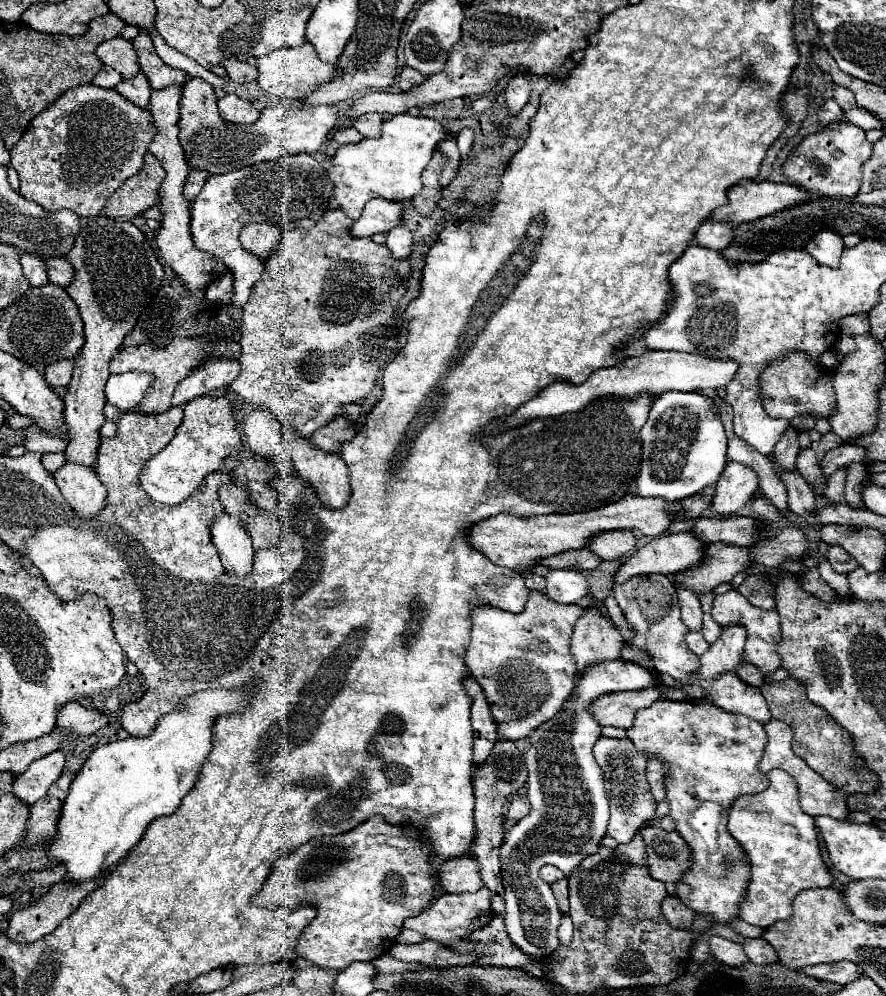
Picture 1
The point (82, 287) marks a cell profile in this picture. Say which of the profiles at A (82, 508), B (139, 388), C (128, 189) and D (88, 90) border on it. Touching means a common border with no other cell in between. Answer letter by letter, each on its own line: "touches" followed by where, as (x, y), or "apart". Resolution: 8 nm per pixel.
A: touches (80, 464)
B: touches (104, 387)
C: touches (113, 217)
D: touches (90, 216)

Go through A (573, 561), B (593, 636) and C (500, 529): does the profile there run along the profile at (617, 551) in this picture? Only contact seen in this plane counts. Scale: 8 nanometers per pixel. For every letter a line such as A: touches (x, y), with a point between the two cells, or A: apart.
A: touches (593, 553)
B: apart
C: touches (606, 531)

